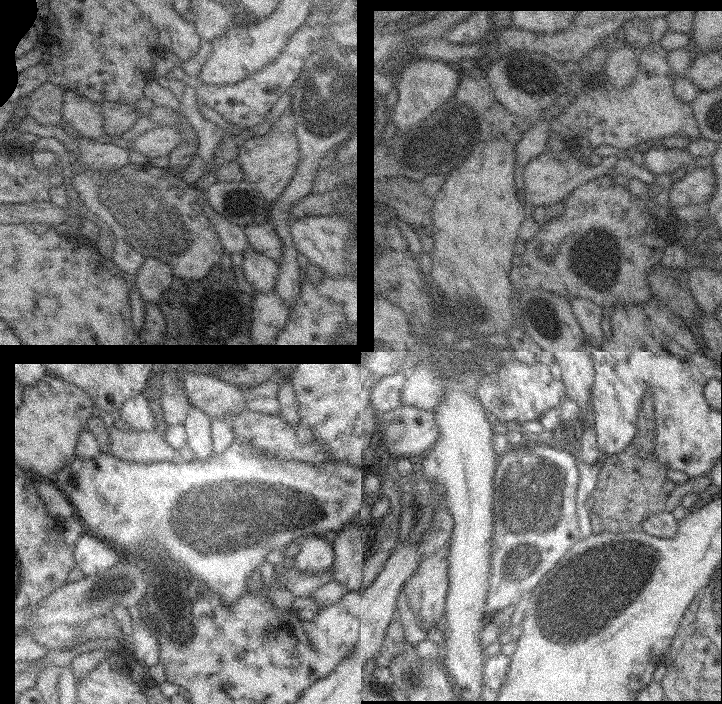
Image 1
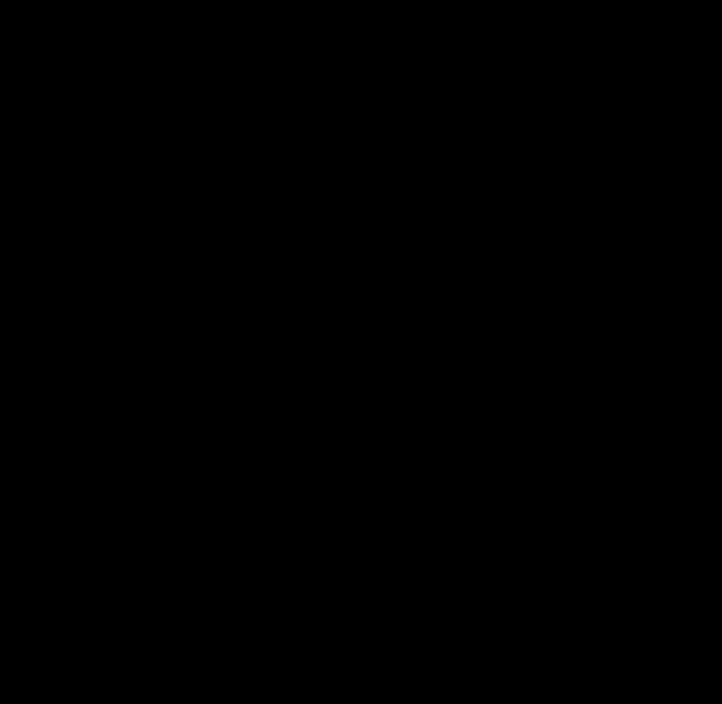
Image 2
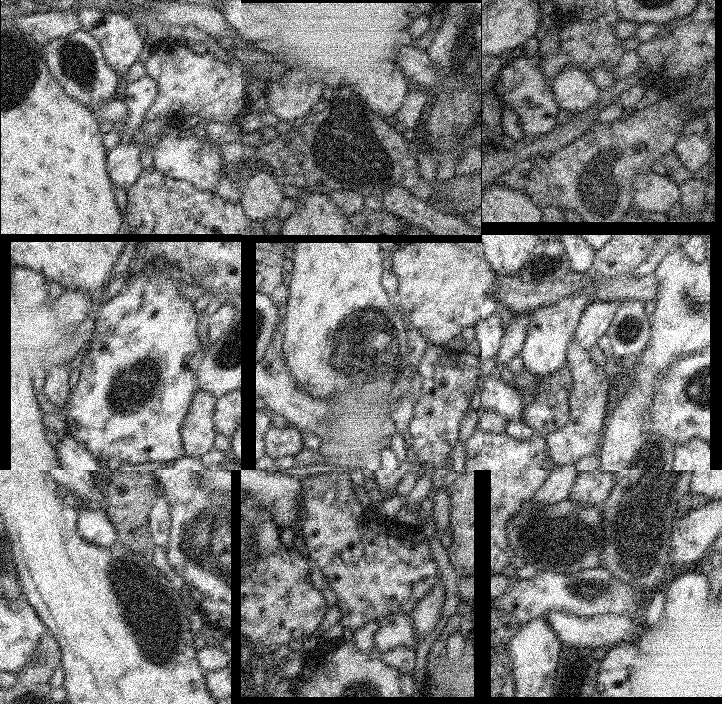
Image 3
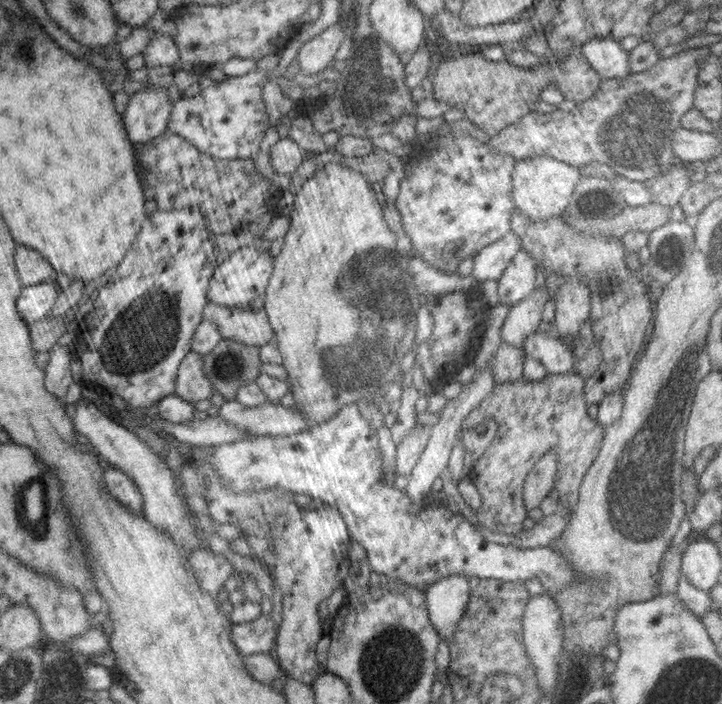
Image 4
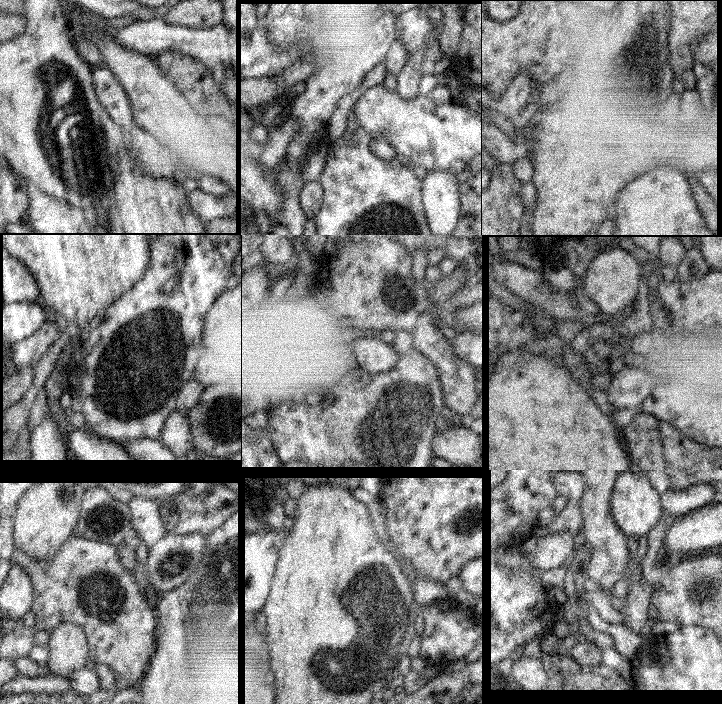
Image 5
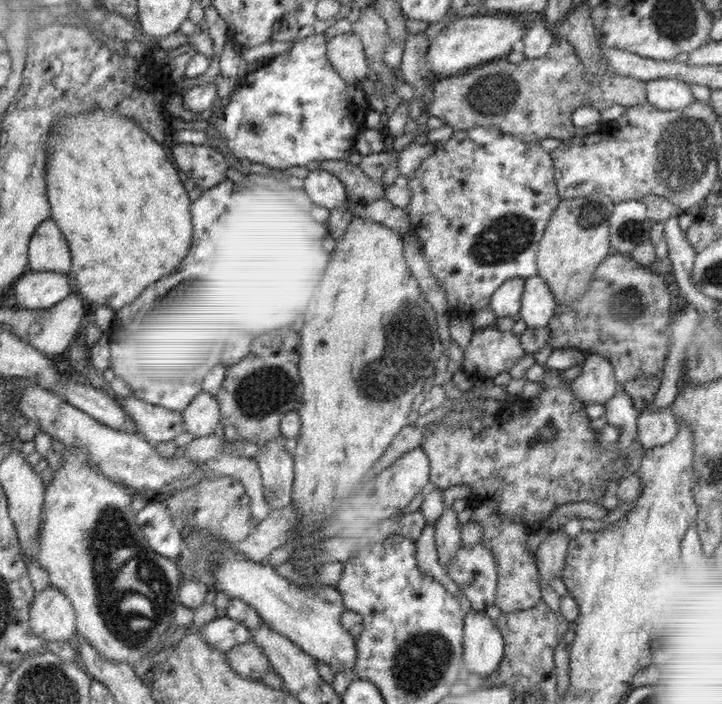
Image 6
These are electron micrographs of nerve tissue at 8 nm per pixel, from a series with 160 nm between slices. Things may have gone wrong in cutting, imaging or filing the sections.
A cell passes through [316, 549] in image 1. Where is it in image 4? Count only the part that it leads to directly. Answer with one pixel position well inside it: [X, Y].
[447, 598]

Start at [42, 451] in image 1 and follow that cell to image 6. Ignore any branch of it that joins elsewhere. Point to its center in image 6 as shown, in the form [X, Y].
[720, 441]

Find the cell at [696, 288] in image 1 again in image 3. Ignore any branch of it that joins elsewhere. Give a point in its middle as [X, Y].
[74, 307]

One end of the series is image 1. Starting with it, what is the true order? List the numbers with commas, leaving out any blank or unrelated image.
1, 3, 4, 5, 6

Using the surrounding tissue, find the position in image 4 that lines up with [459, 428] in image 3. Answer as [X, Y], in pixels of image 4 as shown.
[461, 367]

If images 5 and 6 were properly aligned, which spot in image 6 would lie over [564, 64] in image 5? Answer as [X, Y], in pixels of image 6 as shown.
[608, 495]

